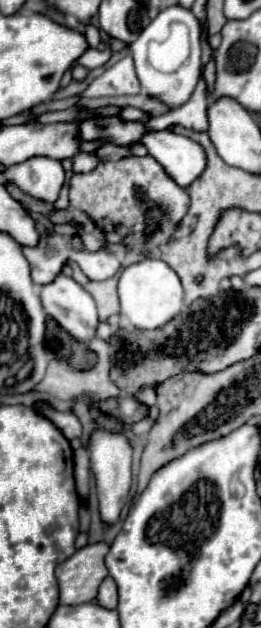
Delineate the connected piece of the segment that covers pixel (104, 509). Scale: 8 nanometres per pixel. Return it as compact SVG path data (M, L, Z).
M94 431L90 437L90 467L96 479L98 507L100 519L104 525L114 525L120 519L122 507L128 501L130 485L132 485L132 447L122 439L122 435L110 435L110 431Z

